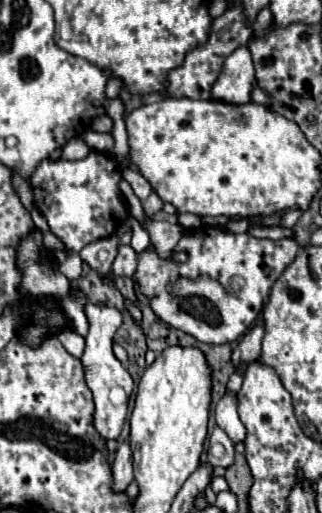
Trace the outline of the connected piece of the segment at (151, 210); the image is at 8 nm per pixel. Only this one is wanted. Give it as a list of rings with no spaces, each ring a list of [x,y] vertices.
[[[152,191],[152,193],[150,193],[150,197],[148,197],[146,201],[142,201],[142,205],[144,205],[144,209],[146,209],[146,215],[148,215],[148,217],[152,217],[154,213],[158,213],[158,211],[162,209],[164,201],[162,201],[162,199]]]

